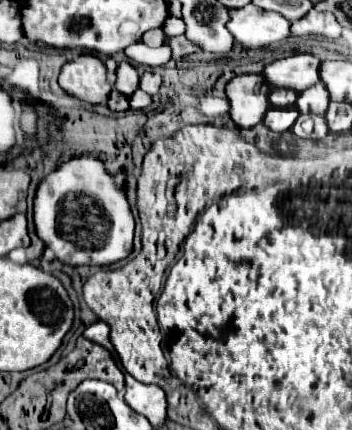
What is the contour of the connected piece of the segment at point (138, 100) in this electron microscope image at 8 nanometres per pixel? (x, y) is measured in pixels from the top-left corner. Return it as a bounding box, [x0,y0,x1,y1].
[130,89,152,111]

